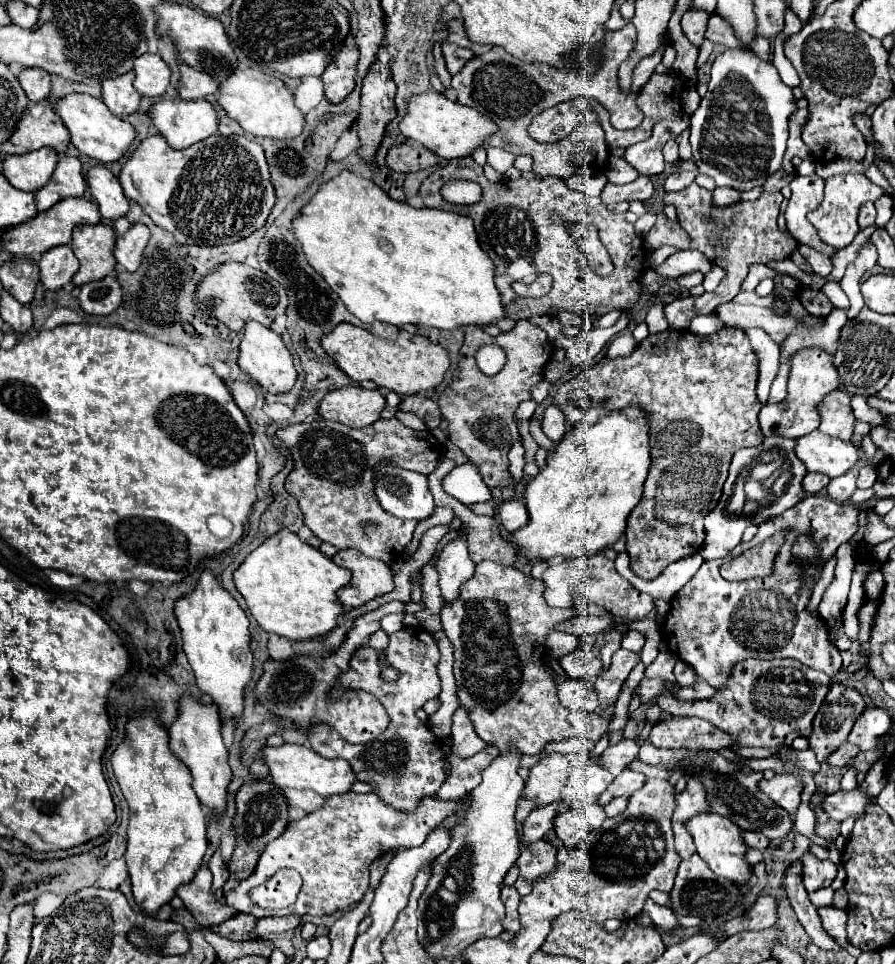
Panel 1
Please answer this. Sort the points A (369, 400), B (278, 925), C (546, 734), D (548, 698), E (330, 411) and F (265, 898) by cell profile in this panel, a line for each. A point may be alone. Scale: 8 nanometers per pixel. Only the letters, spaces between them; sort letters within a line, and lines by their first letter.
A E
B
C D
F

